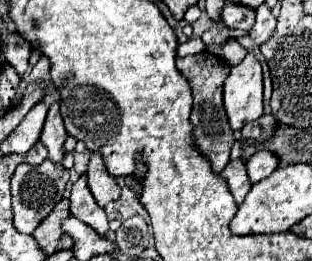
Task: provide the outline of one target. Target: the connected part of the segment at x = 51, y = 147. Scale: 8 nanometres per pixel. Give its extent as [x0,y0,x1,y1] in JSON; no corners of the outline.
[41,103,67,163]

